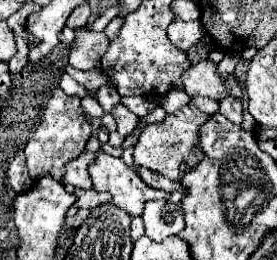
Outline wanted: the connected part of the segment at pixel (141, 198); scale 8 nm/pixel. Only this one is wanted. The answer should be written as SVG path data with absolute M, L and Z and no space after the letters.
M98 152L90 168L96 192L110 192L112 204L130 216L142 216L144 204L156 198L170 198L170 192L148 188L136 170L128 168L122 158Z

